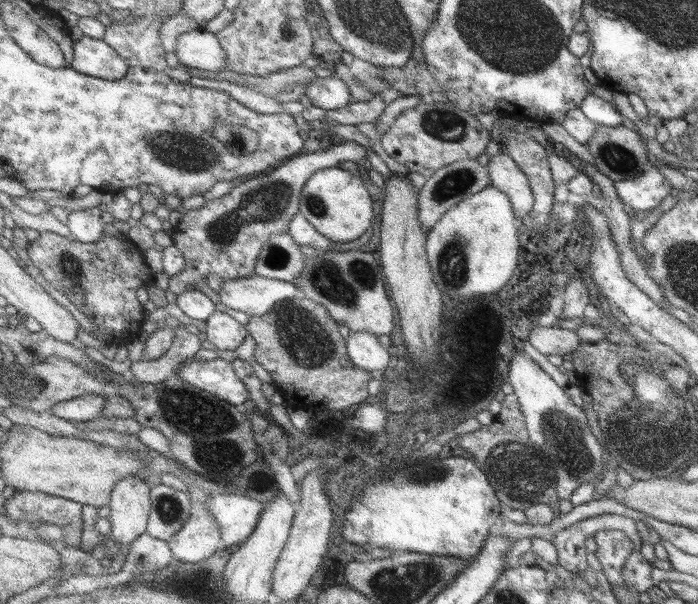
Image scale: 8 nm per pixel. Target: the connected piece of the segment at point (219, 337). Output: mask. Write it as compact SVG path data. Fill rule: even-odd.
M216 311L206 323L204 336L220 351L238 350L251 335L248 324L240 324L236 318L223 311Z

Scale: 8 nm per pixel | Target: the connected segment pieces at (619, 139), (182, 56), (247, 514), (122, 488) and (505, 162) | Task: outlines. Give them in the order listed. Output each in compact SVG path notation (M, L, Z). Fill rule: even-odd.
M618 125L612 128L598 126L586 146L594 157L594 166L614 182L633 179L652 167L652 163L646 155L647 147L642 137L636 131L624 125Z
M198 28L180 37L177 56L186 67L228 72L227 54L220 37L205 28Z
M240 494L214 495L208 502L221 526L226 547L243 546L257 531L267 509L267 503Z
M130 477L122 480L113 491L109 504L113 522L110 538L127 546L149 530L153 512L153 488L145 478Z
M501 151L490 158L486 168L491 186L508 196L516 218L526 216L534 204L534 195L520 167Z

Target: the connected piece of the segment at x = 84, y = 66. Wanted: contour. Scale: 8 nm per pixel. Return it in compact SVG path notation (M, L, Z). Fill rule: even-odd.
M83 36L76 42L77 51L72 67L87 76L103 80L122 80L128 77L131 66L127 60L105 40Z

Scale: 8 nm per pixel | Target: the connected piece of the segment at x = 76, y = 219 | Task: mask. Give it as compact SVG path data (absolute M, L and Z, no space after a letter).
M98 206L73 212L67 226L78 241L88 244L103 238L104 229L108 225L104 222L102 210Z

